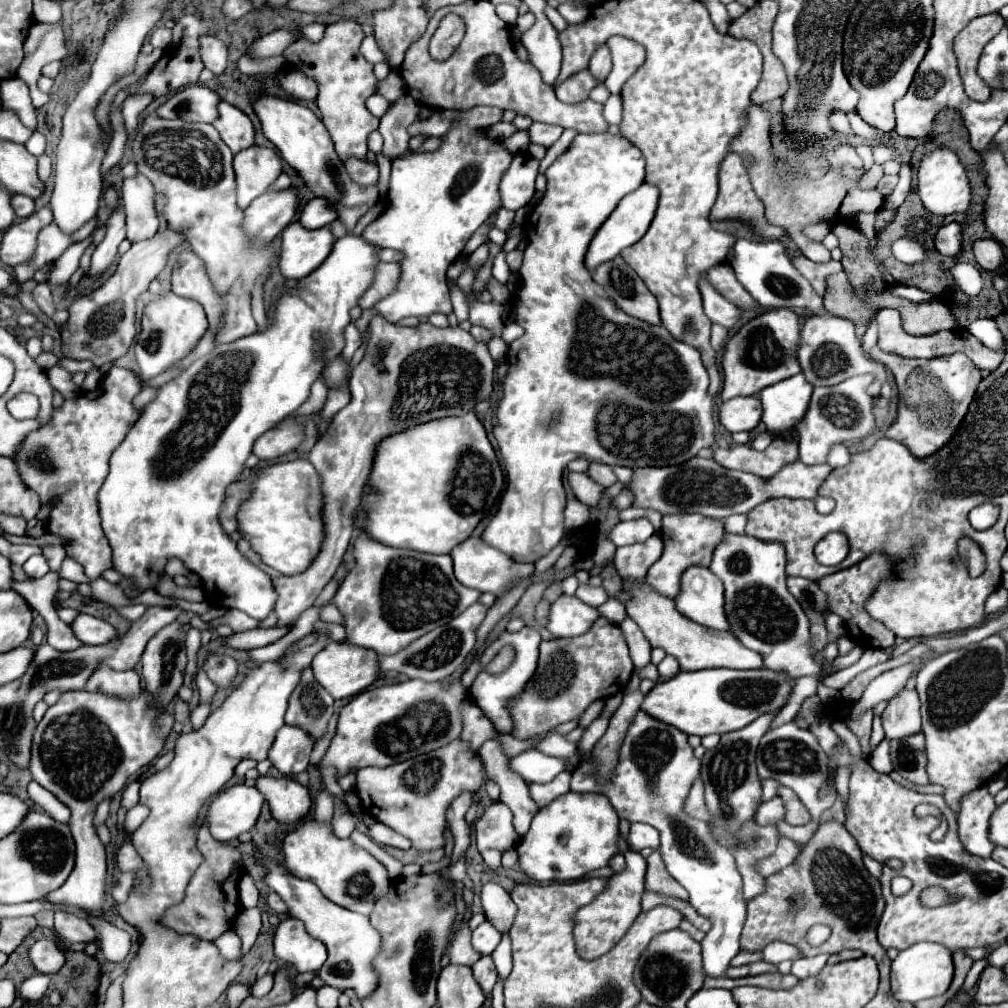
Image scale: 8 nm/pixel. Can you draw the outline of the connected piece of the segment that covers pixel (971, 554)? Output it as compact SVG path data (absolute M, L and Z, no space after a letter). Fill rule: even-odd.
M961 538L957 542L957 552L959 558L969 566L969 574L971 576L979 576L985 570L985 556L981 552L981 548L977 546L977 542L973 542L971 538Z

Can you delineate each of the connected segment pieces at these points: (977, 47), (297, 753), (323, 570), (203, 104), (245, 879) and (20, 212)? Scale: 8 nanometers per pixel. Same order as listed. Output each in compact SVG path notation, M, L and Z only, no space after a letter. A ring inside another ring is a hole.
M987 14L979 16L955 38L955 54L957 62L961 68L961 78L963 86L969 98L985 102L990 98L991 89L983 84L977 73L977 60L983 52L983 46L987 44L993 36L1001 32L1005 26L1005 20L1000 14Z
M283 726L277 732L277 738L269 750L269 760L273 762L273 768L279 770L285 778L295 778L297 774L305 772L309 766L309 754L311 754L313 742L299 730L297 726Z
M375 316L369 322L371 328L371 338L365 350L363 360L357 364L351 376L351 402L335 414L331 420L327 432L315 442L309 454L309 462L315 466L317 474L321 476L321 492L323 492L323 508L321 508L321 518L323 518L323 544L315 560L309 564L305 572L293 574L293 576L281 576L273 580L273 586L279 594L279 600L275 604L275 614L277 614L277 624L275 628L291 628L299 616L313 606L317 596L321 594L323 586L333 578L337 566L343 560L343 554L349 546L351 532L353 532L353 512L359 504L359 496L363 494L363 482L367 482L369 470L371 470L371 460L375 446L379 444L381 438L405 430L407 426L415 426L419 422L429 422L435 418L445 418L445 416L463 416L465 412L473 410L477 402L487 400L493 390L493 378L495 378L495 360L489 356L487 344L475 340L469 332L461 330L459 326L447 326L447 328L435 328L433 324L417 324L413 328L409 326L397 326L387 322L381 316Z
M185 86L171 94L155 112L161 118L181 118L185 122L213 122L219 96L207 86Z
M244 874L238 883L239 903L244 909L257 906L260 893L254 884L253 878L249 874Z
M13 194L11 196L11 206L13 206L13 210L19 218L27 218L35 212L35 202L25 194Z

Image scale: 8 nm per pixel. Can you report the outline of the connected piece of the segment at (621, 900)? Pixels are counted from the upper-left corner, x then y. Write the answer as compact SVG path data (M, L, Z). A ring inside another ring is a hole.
M627 850L625 860L627 860L625 870L621 870L609 878L607 890L603 890L603 894L599 894L599 898L595 898L595 902L591 902L589 906L583 906L577 912L573 936L575 936L577 952L585 960L593 960L593 958L605 954L607 950L611 950L611 946L615 946L615 942L619 942L619 938L623 938L623 934L629 930L631 922L641 912L641 894L645 890L645 858L639 852Z

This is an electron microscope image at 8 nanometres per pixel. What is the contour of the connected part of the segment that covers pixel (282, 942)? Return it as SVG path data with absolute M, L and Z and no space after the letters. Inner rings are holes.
M287 918L275 930L275 956L303 974L317 972L327 960L327 950L307 934L303 922Z

